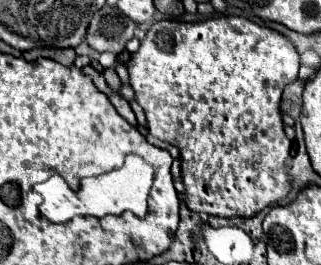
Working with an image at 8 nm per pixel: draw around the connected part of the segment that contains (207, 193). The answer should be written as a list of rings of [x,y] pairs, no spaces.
[[[220,16],[210,18],[204,22],[178,22],[178,20],[160,20],[150,26],[146,32],[146,38],[140,44],[140,50],[132,54],[132,60],[128,62],[130,72],[130,86],[136,94],[136,102],[142,106],[146,118],[148,118],[148,132],[154,138],[160,138],[180,150],[180,162],[182,162],[182,182],[186,186],[186,206],[198,214],[214,214],[214,216],[254,216],[262,208],[282,200],[288,190],[288,174],[284,168],[284,160],[290,154],[290,140],[284,134],[282,116],[280,116],[280,96],[288,84],[292,84],[298,78],[298,52],[296,48],[276,30],[268,26],[260,26],[248,18],[242,16]]]

